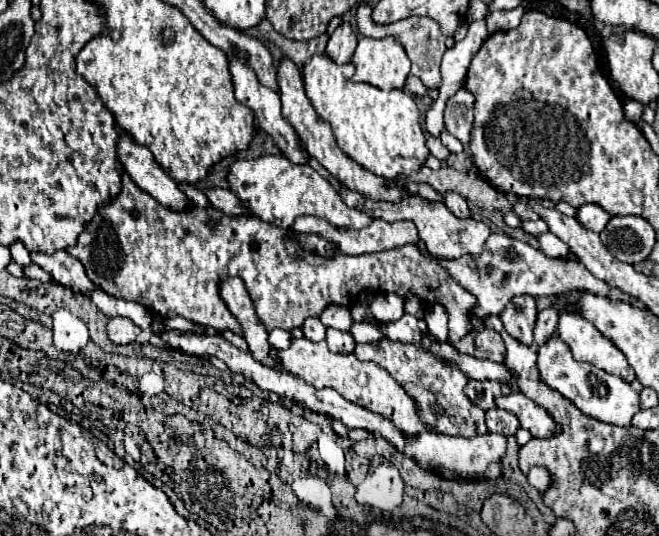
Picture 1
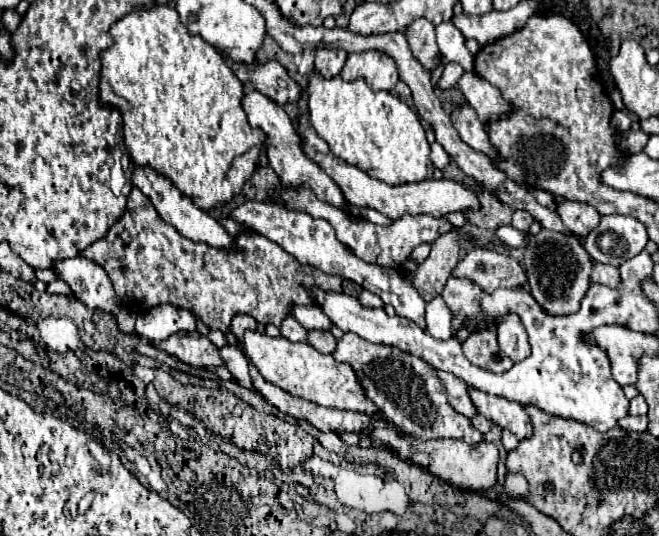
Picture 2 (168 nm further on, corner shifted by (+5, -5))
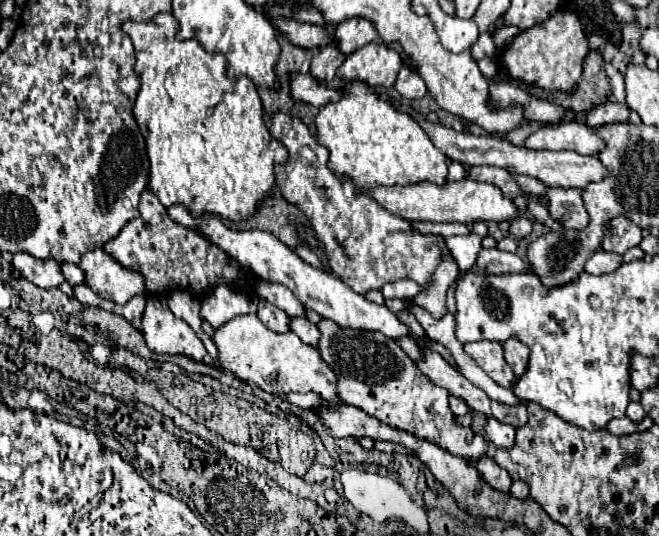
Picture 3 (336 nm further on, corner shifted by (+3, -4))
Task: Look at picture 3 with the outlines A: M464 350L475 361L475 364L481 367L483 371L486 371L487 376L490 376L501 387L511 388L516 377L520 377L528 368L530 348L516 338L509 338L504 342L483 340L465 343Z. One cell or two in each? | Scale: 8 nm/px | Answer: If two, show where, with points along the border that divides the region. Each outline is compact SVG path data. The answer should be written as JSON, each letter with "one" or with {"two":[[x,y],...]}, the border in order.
{"A":{"two":[[502,342],[504,360],[516,376]]}}

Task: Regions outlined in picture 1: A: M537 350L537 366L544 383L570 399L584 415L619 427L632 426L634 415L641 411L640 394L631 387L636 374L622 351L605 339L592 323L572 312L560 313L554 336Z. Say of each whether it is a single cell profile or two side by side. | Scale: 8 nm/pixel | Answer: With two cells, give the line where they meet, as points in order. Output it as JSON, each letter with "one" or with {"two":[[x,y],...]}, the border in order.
{"A":{"two":[[555,333],[576,360],[594,363],[606,372],[616,374],[630,384]]}}

